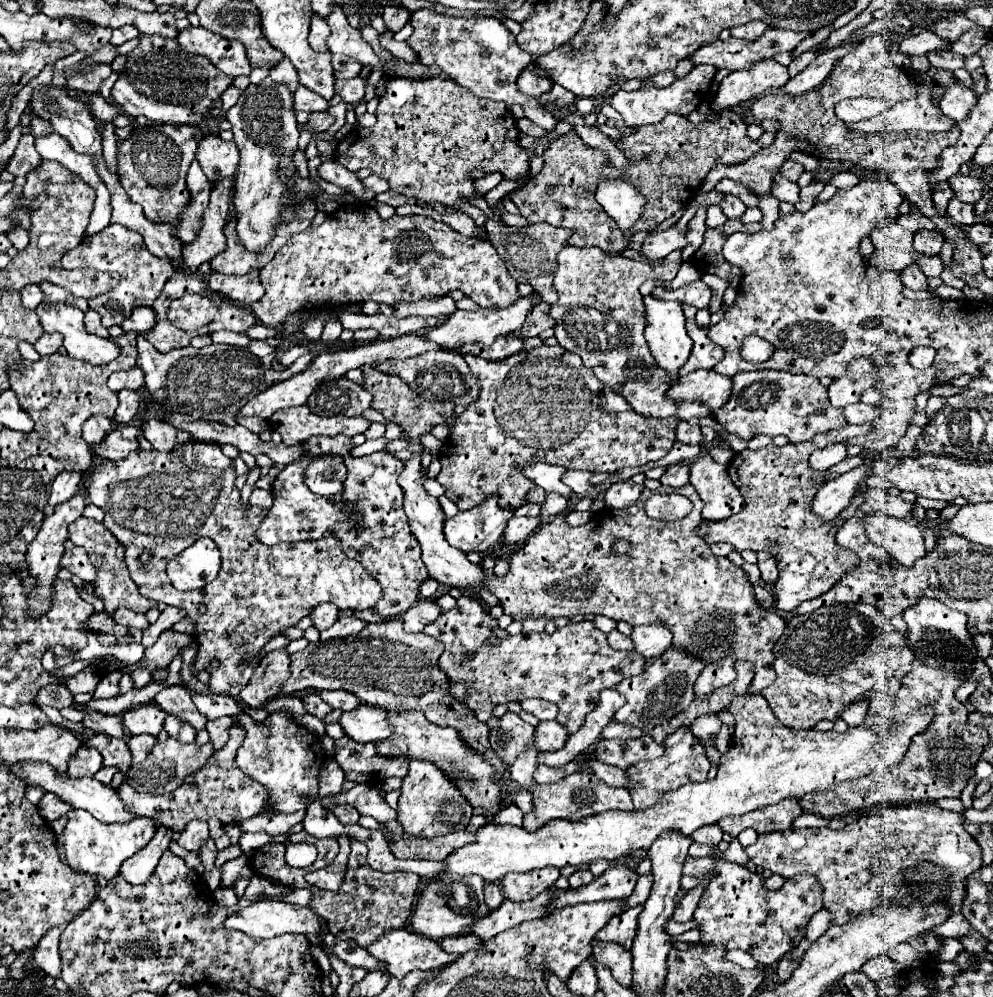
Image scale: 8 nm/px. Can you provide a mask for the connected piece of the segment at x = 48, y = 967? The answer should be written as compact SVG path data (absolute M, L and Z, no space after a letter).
M62 926L48 930L48 934L36 946L34 958L26 964L28 968L40 968L46 976L54 980L60 978L60 956L58 956L58 944L56 944L60 938L60 932L62 932Z

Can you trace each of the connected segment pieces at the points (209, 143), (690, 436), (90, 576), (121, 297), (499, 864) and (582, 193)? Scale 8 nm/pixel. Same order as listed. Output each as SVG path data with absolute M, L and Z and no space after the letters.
M208 134L200 140L196 160L210 182L234 176L240 160L240 152L234 142L224 142L218 134Z
M680 422L678 428L676 428L676 438L684 444L690 444L690 446L698 446L704 438L702 438L702 432L700 432L700 426L690 426L688 422Z
M74 546L74 548L66 550L64 556L62 556L62 560L60 560L60 566L66 568L66 570L70 570L74 576L82 578L84 582L92 582L96 578L96 568L90 562L86 550L80 548L80 546Z
M110 224L108 228L92 234L92 236L84 236L84 240L80 242L78 248L70 250L64 254L62 258L62 268L64 270L74 270L74 268L82 268L82 266L94 266L96 270L116 270L120 274L120 282L114 290L100 294L92 300L82 300L82 298L74 298L70 292L62 298L60 294L60 286L44 282L40 284L40 290L44 292L44 300L46 302L70 302L74 306L78 306L82 312L86 310L96 310L102 318L102 324L106 328L120 324L122 320L126 320L134 308L138 306L152 306L154 300L160 296L164 284L168 282L168 278L174 276L176 268L172 264L172 260L168 258L156 258L154 254L148 252L148 248L144 246L144 240L138 232L128 230L120 224Z
M760 694L736 696L730 704L730 712L735 719L734 746L728 750L730 756L724 754L724 760L720 760L718 774L712 782L704 780L698 784L684 784L676 792L668 792L660 804L646 810L614 810L584 818L582 822L548 820L544 828L534 832L490 822L476 832L478 842L466 844L444 860L448 866L446 870L460 876L478 874L486 882L500 882L508 872L530 872L546 866L578 866L590 864L596 858L618 860L634 850L648 850L666 830L678 830L690 836L696 828L716 824L724 816L740 816L768 804L778 804L784 798L802 798L808 792L828 790L838 782L870 774L870 730L900 730L888 738L888 744L894 742L894 750L888 752L892 754L888 764L896 764L896 760L906 752L912 736L924 732L934 716L932 708L926 708L926 712L916 710L910 714L896 714L888 720L878 714L868 714L860 726L850 726L846 732L838 734L836 730L818 732L812 728L786 728L776 720L768 702Z
M568 132L564 136L558 136L546 148L540 174L512 192L510 198L528 222L548 222L552 226L570 228L572 236L568 238L568 246L598 246L604 252L622 252L628 244L628 238L606 216L602 207L595 206L594 194L600 178L604 176L620 176L620 172L616 172L616 168L608 164L604 152L584 146L576 132Z

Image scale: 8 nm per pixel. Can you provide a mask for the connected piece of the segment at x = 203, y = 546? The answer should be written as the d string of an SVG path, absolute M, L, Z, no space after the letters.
M210 538L196 540L190 548L174 556L166 572L176 590L196 590L206 586L218 576L220 570L220 550Z

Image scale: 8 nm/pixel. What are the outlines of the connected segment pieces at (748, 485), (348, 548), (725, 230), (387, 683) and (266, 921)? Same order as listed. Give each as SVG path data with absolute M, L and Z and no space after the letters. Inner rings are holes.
M846 424L842 428L836 428L828 434L820 434L816 436L814 440L810 442L800 442L800 444L786 444L786 446L766 446L766 448L760 448L760 450L744 450L740 454L734 456L734 460L730 462L730 478L732 482L736 484L736 488L740 490L742 498L744 498L744 510L738 512L736 516L728 518L728 520L722 520L722 522L704 522L696 534L700 538L704 538L708 544L714 544L714 542L728 542L732 544L738 552L742 550L768 550L768 546L772 542L776 542L776 546L772 548L774 554L776 554L776 560L780 564L780 578L778 582L774 584L774 590L772 594L776 596L776 604L772 606L772 610L776 612L792 612L796 610L796 606L804 600L812 600L812 598L818 598L822 596L824 592L828 592L834 584L840 582L842 576L846 576L848 572L852 572L860 558L850 552L850 550L844 550L840 546L836 546L836 520L824 524L820 520L820 516L814 516L810 512L810 502L812 502L812 496L818 492L820 484L816 482L818 476L822 476L824 472L814 472L808 468L808 458L810 454L816 450L816 448L824 448L828 444L836 444L836 442L844 442L852 436L860 436L860 434L866 434L868 426L852 426L852 424Z
M314 436L304 442L308 448L308 456L302 460L288 464L272 484L274 504L260 528L256 530L256 538L274 546L280 542L300 542L300 540L316 540L322 538L324 532L334 532L344 548L344 554L358 560L372 578L382 584L384 596L374 606L378 614L386 618L402 616L410 606L418 600L418 588L428 578L428 570L420 560L420 544L412 536L408 528L408 518L402 510L404 492L398 486L398 476L402 472L402 462L388 452L376 452L362 458L350 456L350 438L348 436ZM324 454L342 454L348 468L348 478L344 482L344 494L340 496L316 496L304 484L304 470L312 458ZM362 510L364 522L356 526L356 512Z
M726 220L724 226L720 228L708 228L704 234L704 244L698 248L698 252L692 256L692 264L702 272L702 274L716 274L724 280L732 280L740 276L740 268L728 264L722 258L722 244L726 238L734 232L756 232L760 230L762 224L742 224L740 220Z
M394 618L382 624L368 624L360 634L356 636L346 636L346 638L336 638L336 640L326 640L326 642L316 642L316 644L308 644L304 650L296 652L290 656L290 678L282 684L282 692L280 696L288 696L306 688L314 688L314 690L348 690L352 694L356 694L364 704L370 704L368 700L386 700L386 702L376 702L378 708L388 708L388 710L420 710L426 714L426 718L436 724L436 726L452 726L458 730L460 738L464 742L468 742L468 748L476 750L478 754L482 754L484 760L488 760L488 764L494 766L494 774L492 780L500 780L504 776L504 762L492 752L490 742L488 742L488 726L478 722L476 716L472 716L470 708L466 704L460 704L448 688L448 676L440 670L438 666L438 658L444 652L444 646L426 634L406 634L402 620Z
M260 900L252 906L240 910L238 914L230 916L224 922L224 926L230 928L230 930L240 930L240 932L244 932L248 936L254 936L254 938L274 938L274 936L280 936L280 934L286 934L286 932L304 934L310 942L320 947L323 947L320 936L322 936L322 932L326 932L326 924L316 916L316 912L312 912L312 908L300 908L300 906L294 906L294 904L276 902L276 900Z

